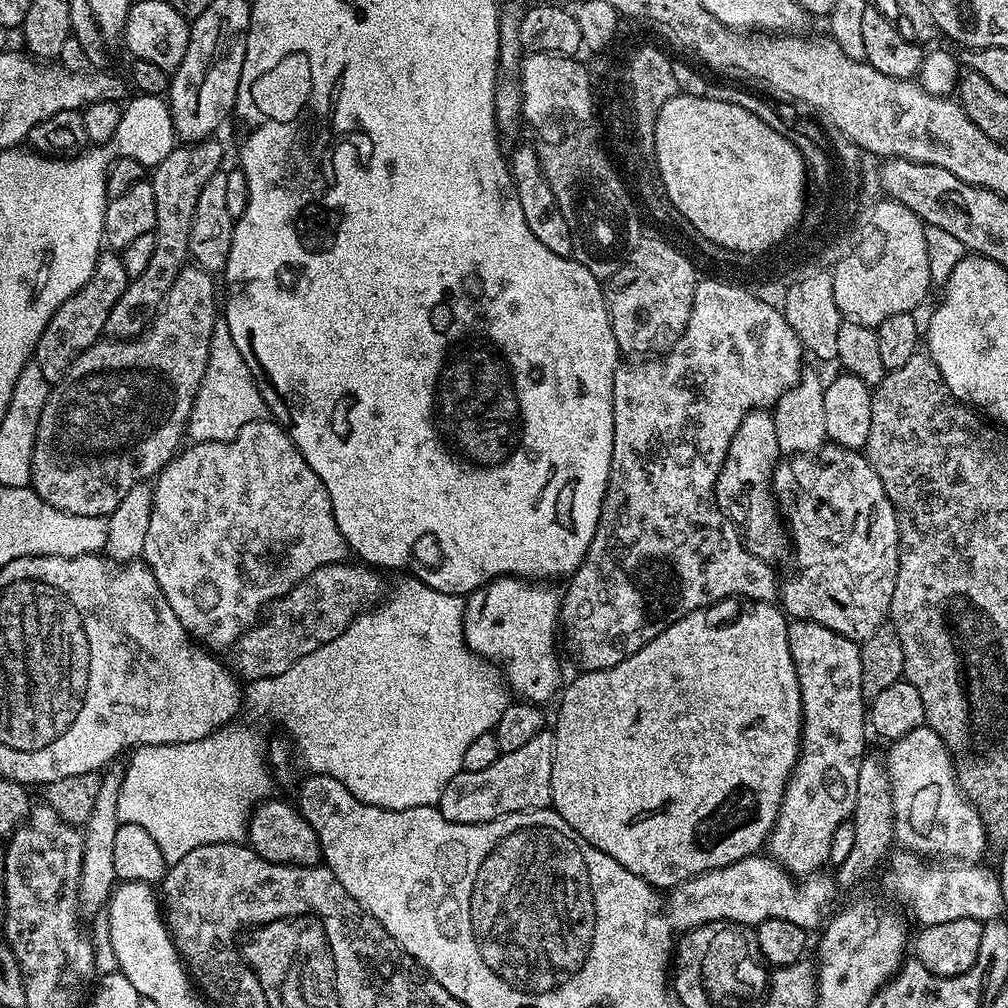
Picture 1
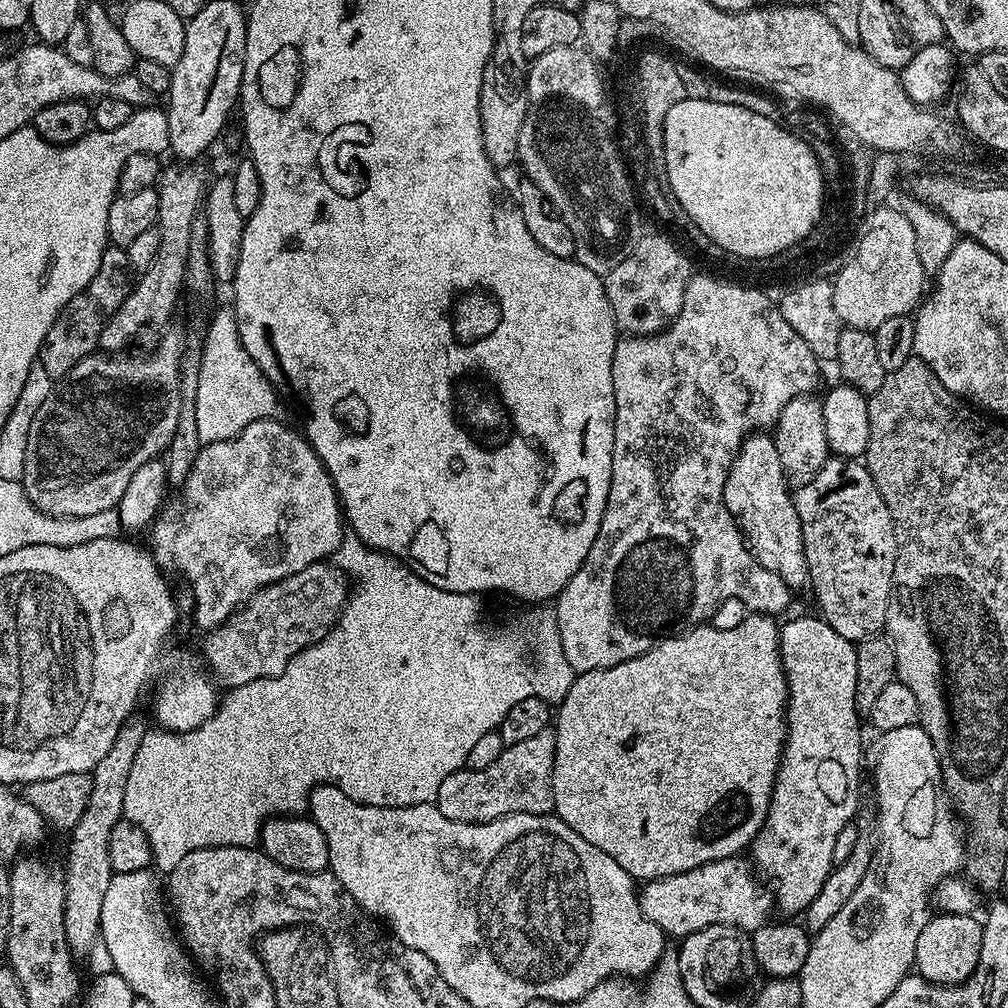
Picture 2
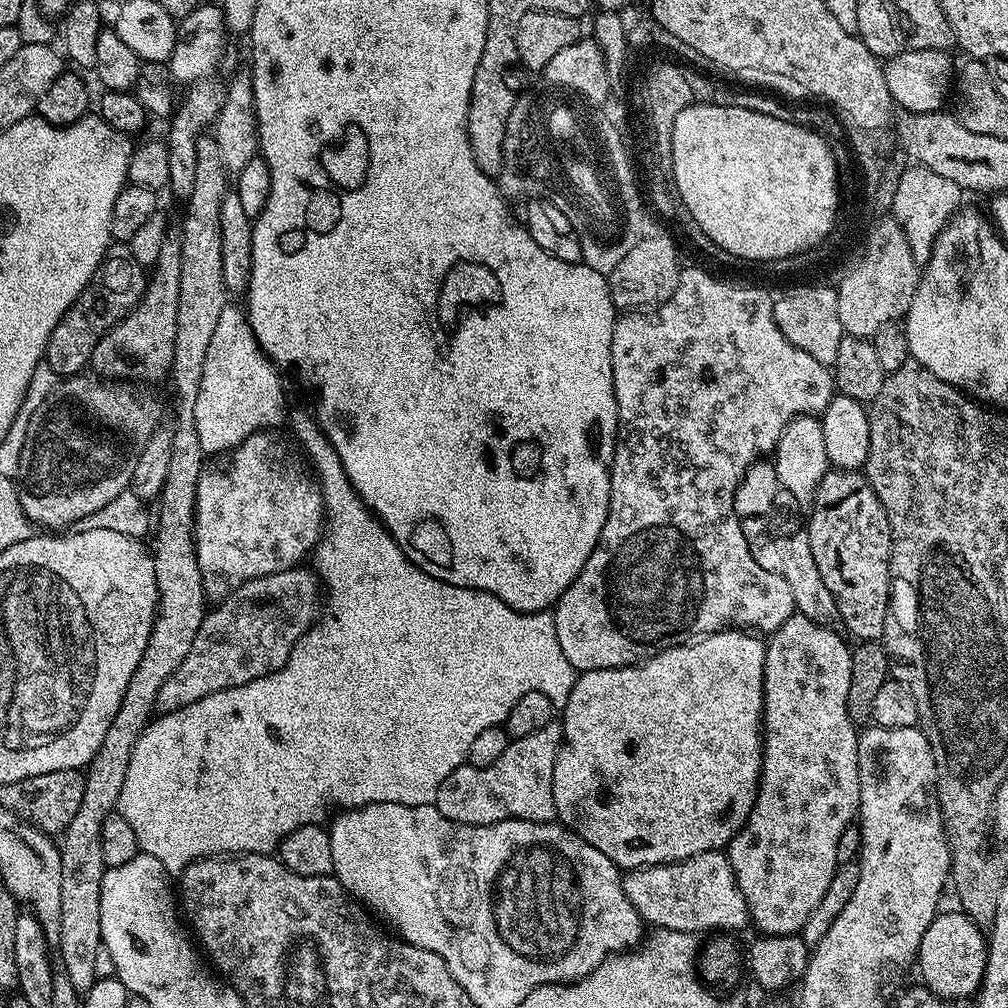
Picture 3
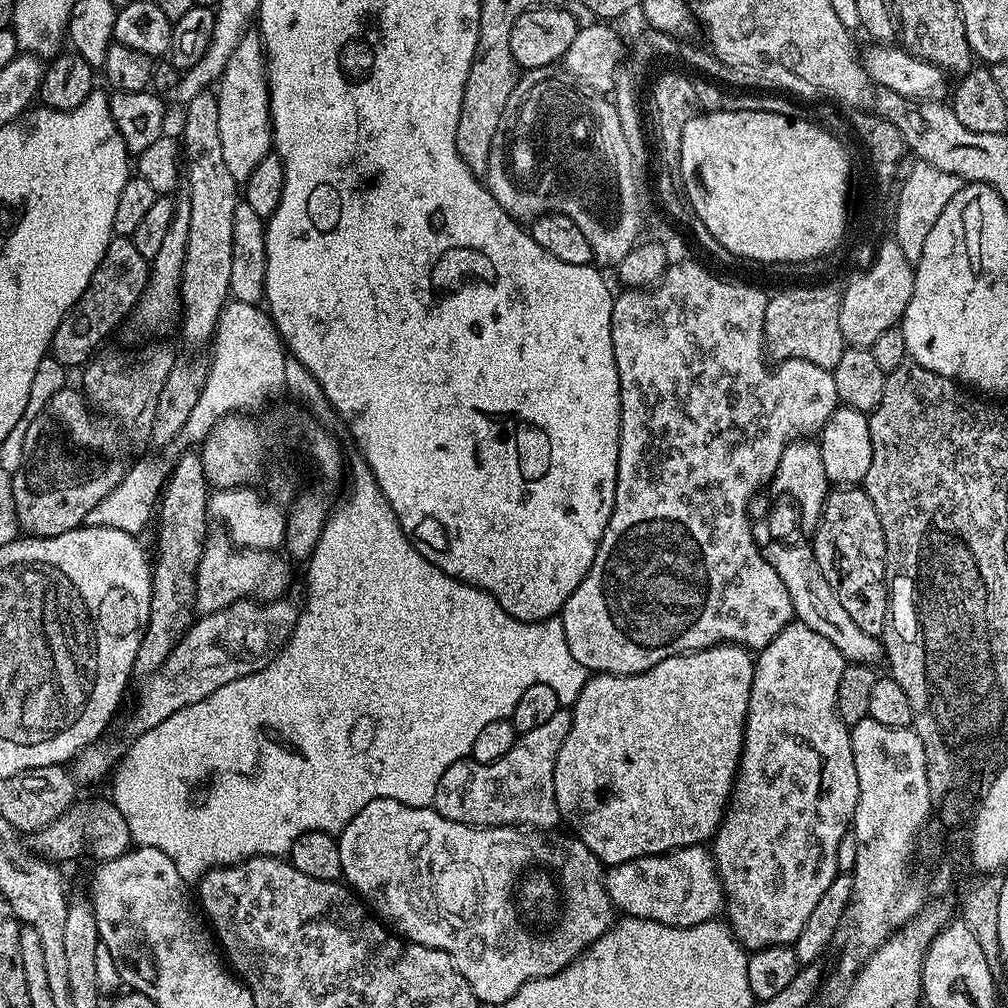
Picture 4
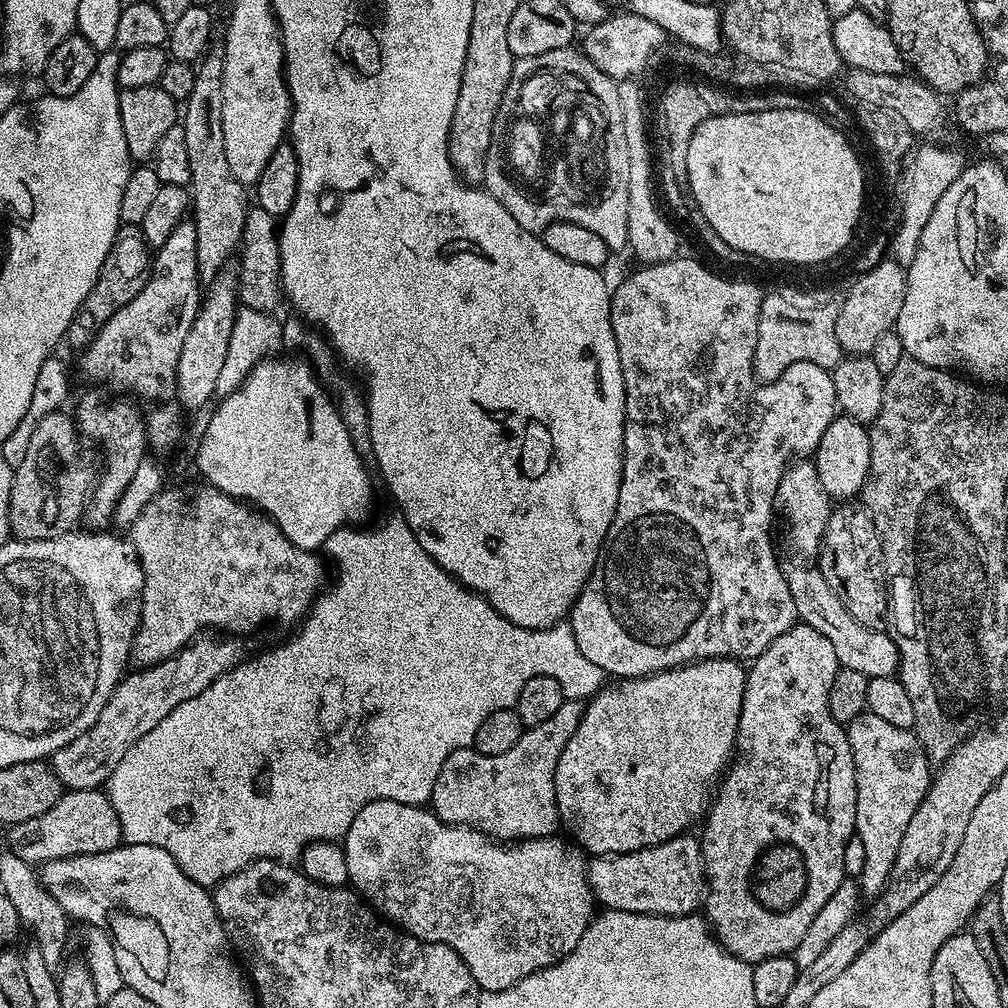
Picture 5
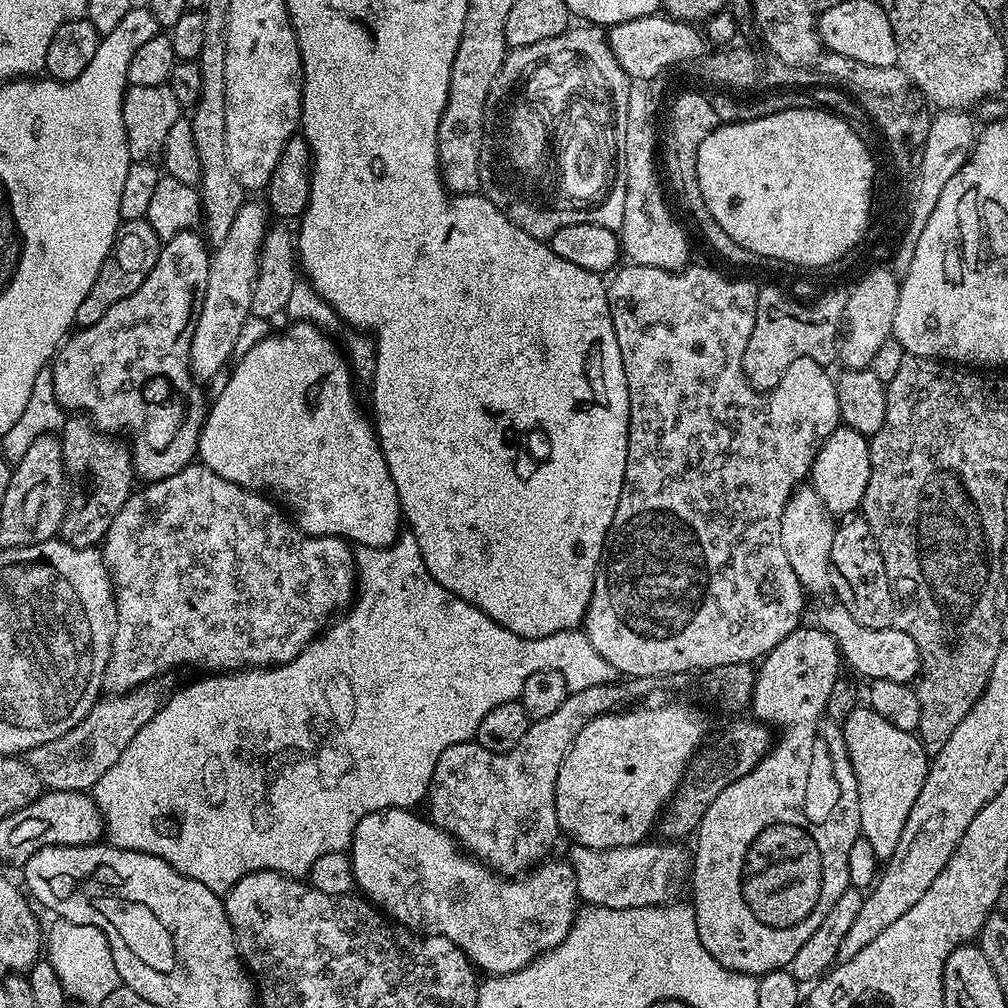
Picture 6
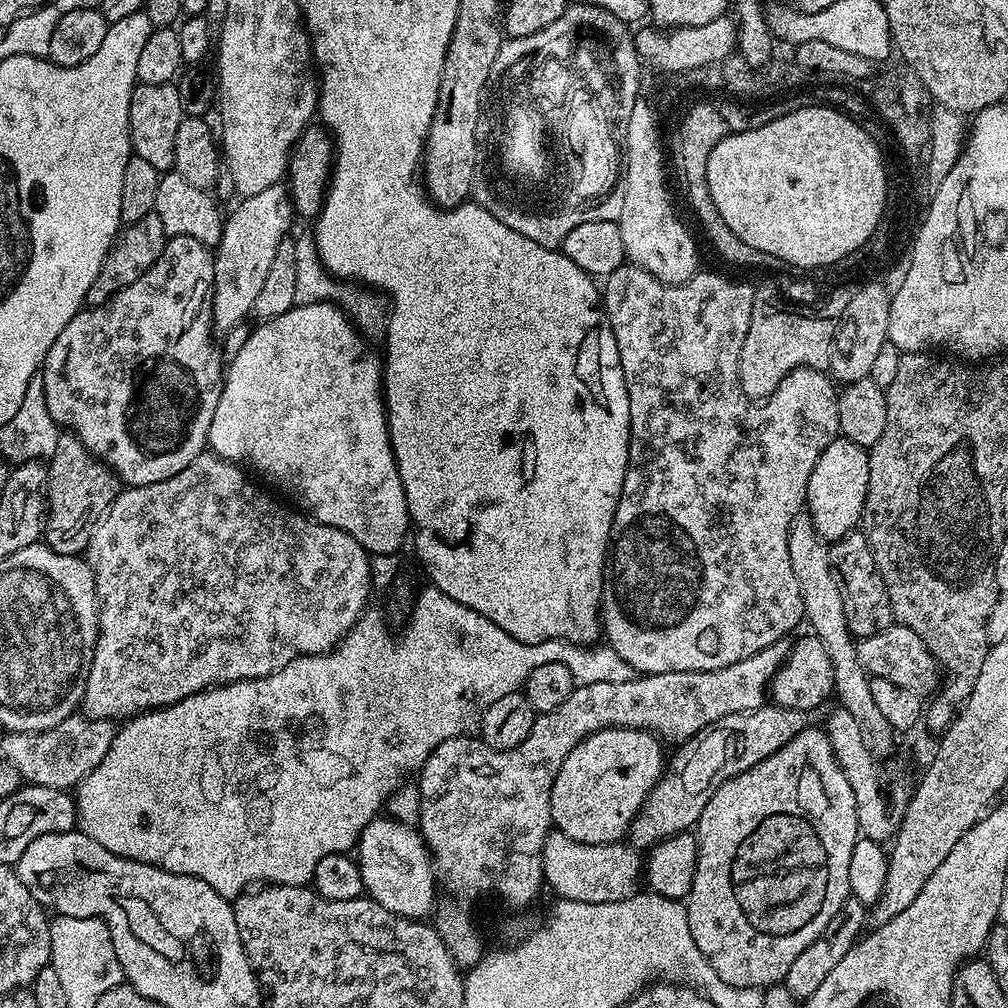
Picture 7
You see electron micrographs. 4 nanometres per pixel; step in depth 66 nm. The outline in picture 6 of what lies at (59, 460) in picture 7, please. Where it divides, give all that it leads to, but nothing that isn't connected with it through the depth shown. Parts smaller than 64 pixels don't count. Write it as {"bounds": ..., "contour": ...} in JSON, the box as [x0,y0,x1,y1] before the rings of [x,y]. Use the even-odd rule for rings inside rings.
{"bounds":[58,414,134,548],"contour":[[[83,414],[69,415],[58,433],[58,439],[62,446],[64,466],[69,473],[84,472],[92,464],[92,493],[77,508],[76,505],[69,507],[59,535],[75,548],[91,548],[103,541],[104,535],[110,530],[110,522],[114,522],[118,510],[122,510],[134,491],[132,449],[127,443],[101,432]]]}

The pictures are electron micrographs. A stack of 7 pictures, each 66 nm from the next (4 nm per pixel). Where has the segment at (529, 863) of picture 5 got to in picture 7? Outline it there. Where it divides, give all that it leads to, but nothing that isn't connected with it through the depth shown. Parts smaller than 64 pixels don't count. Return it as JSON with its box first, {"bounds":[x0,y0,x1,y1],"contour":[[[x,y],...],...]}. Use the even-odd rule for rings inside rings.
{"bounds":[358,818,438,921],"contour":[[[377,818],[368,823],[360,832],[358,841],[358,863],[367,899],[378,902],[378,906],[386,906],[394,914],[404,916],[407,920],[423,921],[433,915],[438,903],[438,881],[436,870],[432,866],[432,854],[423,836],[411,824],[391,818]]]}

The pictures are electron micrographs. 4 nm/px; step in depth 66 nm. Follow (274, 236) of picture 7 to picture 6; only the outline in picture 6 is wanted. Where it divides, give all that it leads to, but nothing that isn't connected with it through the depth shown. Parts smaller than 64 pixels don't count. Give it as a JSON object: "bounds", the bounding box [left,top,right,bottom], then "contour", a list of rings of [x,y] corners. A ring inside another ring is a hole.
{"bounds":[188,202,270,381],"contour":[[[246,202],[240,207],[234,226],[230,226],[230,234],[226,234],[223,243],[215,247],[208,261],[206,294],[202,298],[188,351],[188,362],[197,381],[212,380],[220,371],[225,371],[224,363],[233,359],[238,334],[242,334],[242,326],[252,315],[250,298],[260,269],[260,248],[270,227],[269,209],[260,204]]]}

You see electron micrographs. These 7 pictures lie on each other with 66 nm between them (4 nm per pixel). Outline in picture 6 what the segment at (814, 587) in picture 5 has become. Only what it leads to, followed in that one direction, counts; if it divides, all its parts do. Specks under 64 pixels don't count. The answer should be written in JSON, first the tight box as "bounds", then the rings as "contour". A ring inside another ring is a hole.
{"bounds":[815,602,920,684],"contour":[[[838,602],[824,604],[816,612],[815,623],[829,632],[840,651],[843,663],[864,676],[865,681],[887,678],[890,682],[912,684],[920,675],[920,655],[916,643],[908,632],[895,626],[891,628],[867,628],[850,618],[850,614]]]}

